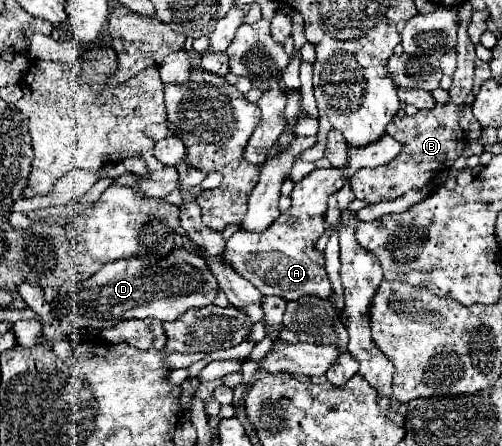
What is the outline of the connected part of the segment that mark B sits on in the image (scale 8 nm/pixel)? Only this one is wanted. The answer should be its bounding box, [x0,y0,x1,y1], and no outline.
[352,29,476,203]

